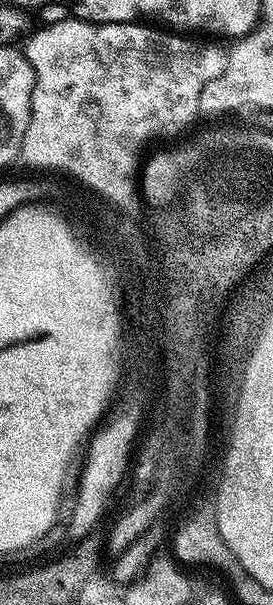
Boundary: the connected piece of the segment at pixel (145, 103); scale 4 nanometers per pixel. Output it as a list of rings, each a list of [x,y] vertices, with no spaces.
[[[68,19],[38,30],[38,33],[30,32],[29,42],[23,45],[25,57],[35,71],[35,87],[20,160],[28,158],[39,165],[73,170],[114,201],[130,202],[133,167],[140,143],[160,133],[171,133],[186,121],[198,120],[197,108],[203,87],[207,87],[211,79],[219,79],[229,66],[226,46],[209,39],[192,41],[189,38],[192,36],[177,31],[128,21],[99,25],[96,21]]]

